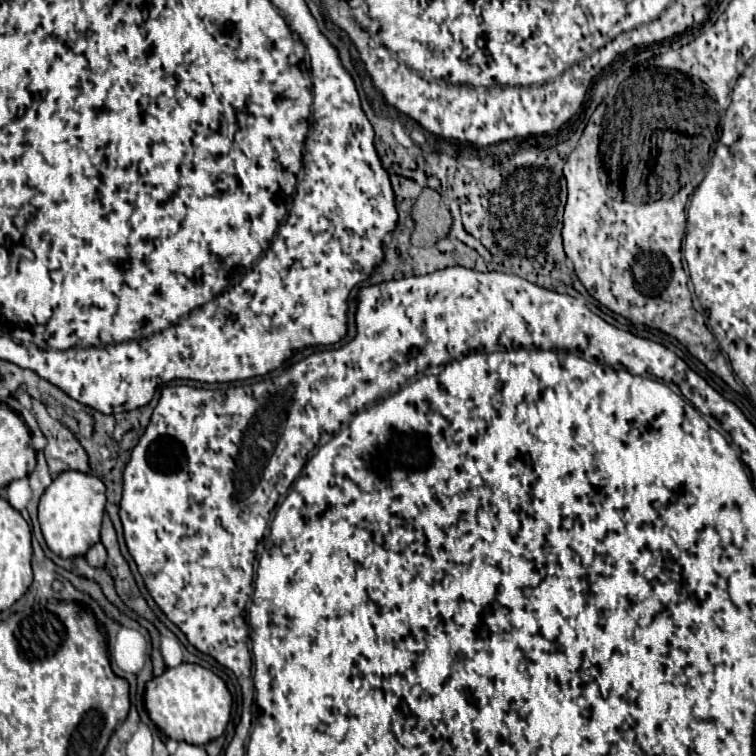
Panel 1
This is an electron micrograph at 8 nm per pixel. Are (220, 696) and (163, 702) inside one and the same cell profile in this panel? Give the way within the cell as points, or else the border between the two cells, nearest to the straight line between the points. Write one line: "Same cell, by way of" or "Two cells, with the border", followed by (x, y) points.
Same cell, by way of (189, 700)

